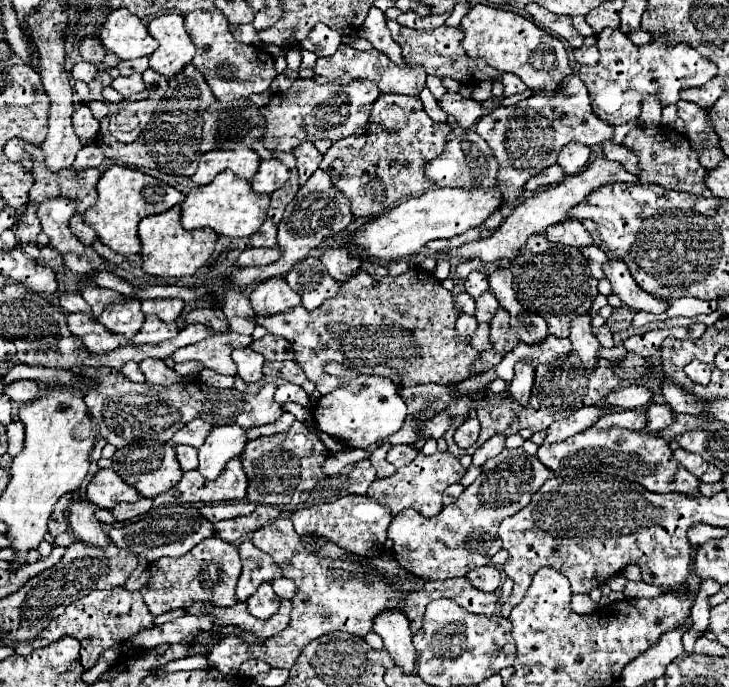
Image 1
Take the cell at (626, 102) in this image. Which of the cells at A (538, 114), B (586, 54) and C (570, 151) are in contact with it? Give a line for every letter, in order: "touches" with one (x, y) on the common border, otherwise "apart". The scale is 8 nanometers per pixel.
A: touches (589, 102)
B: touches (598, 53)
C: apart

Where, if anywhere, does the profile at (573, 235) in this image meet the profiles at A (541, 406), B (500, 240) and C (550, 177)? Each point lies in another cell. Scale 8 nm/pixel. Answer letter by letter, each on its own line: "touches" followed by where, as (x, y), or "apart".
A: apart
B: touches (555, 223)
C: apart

